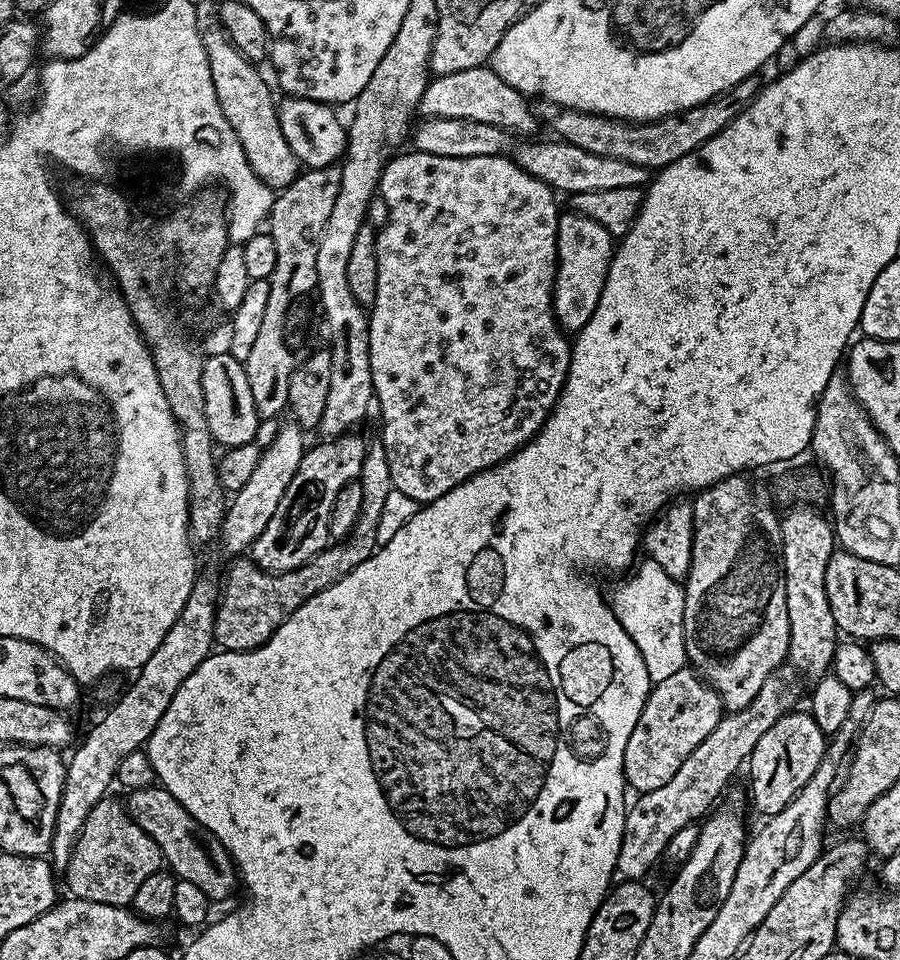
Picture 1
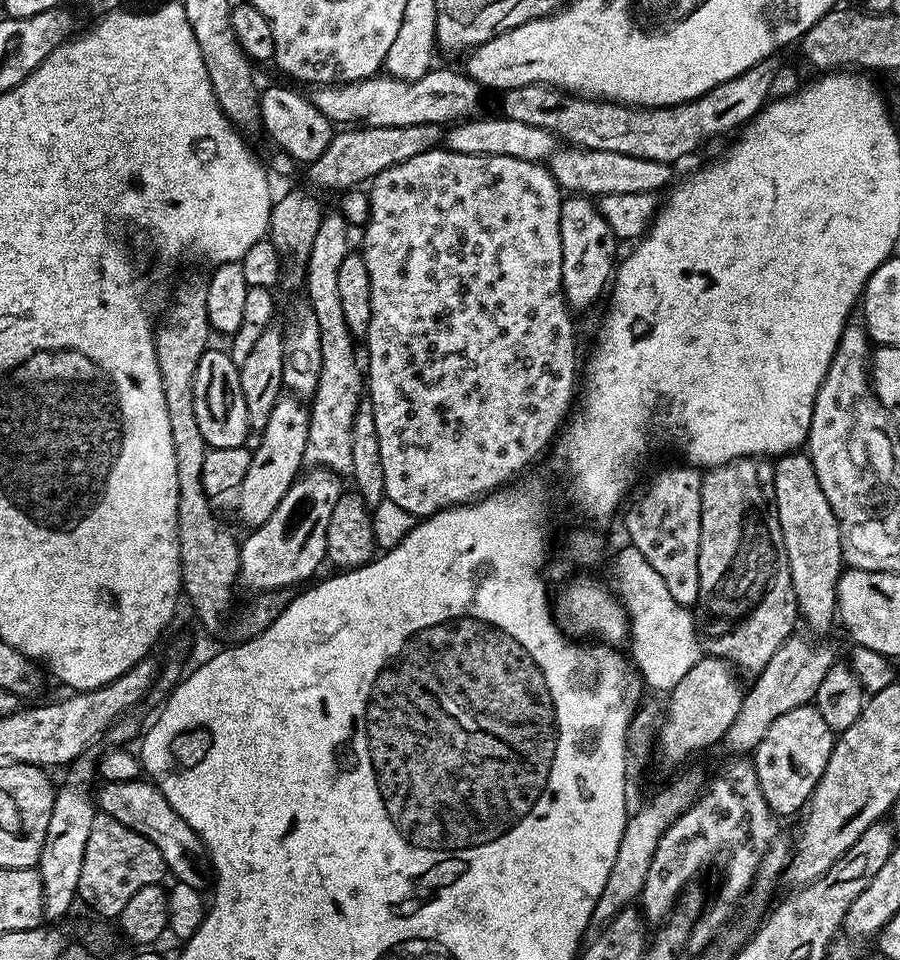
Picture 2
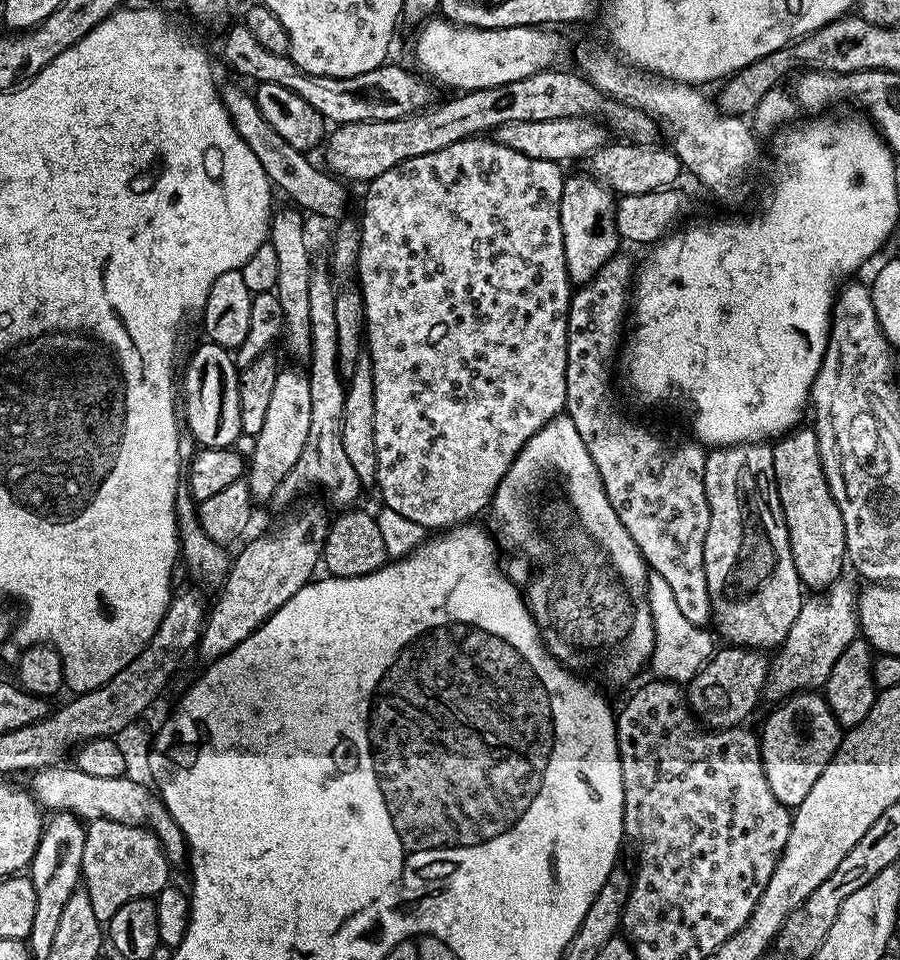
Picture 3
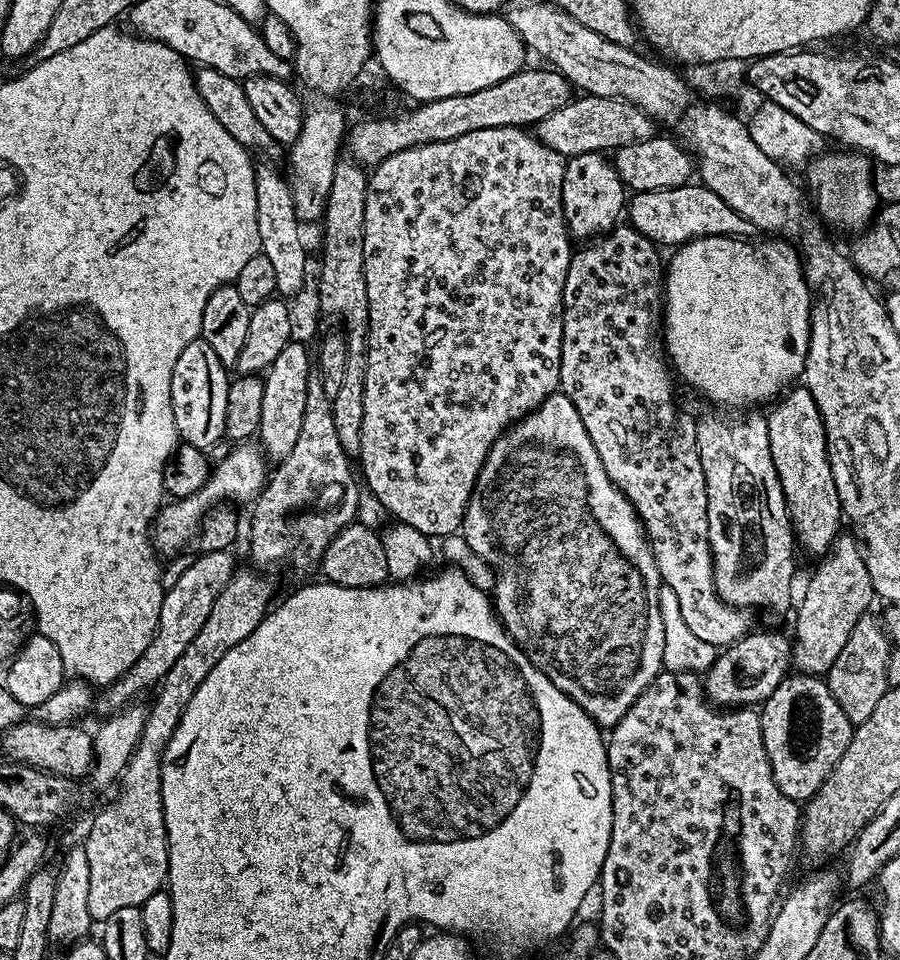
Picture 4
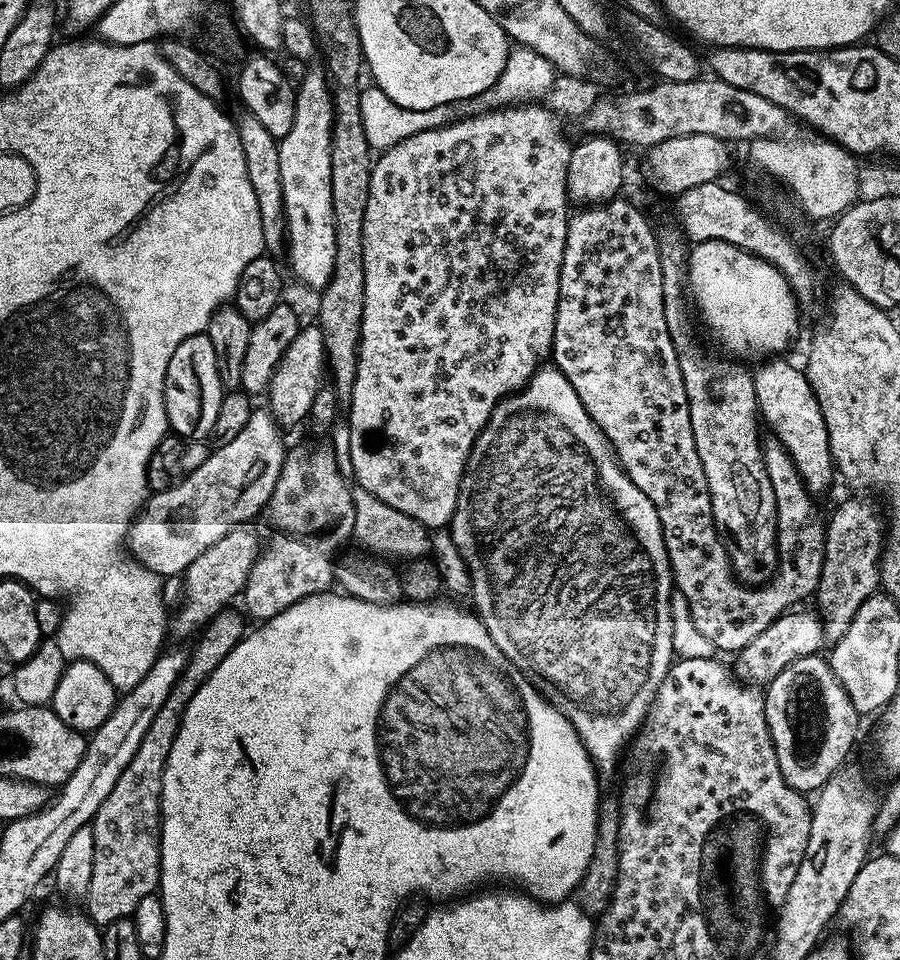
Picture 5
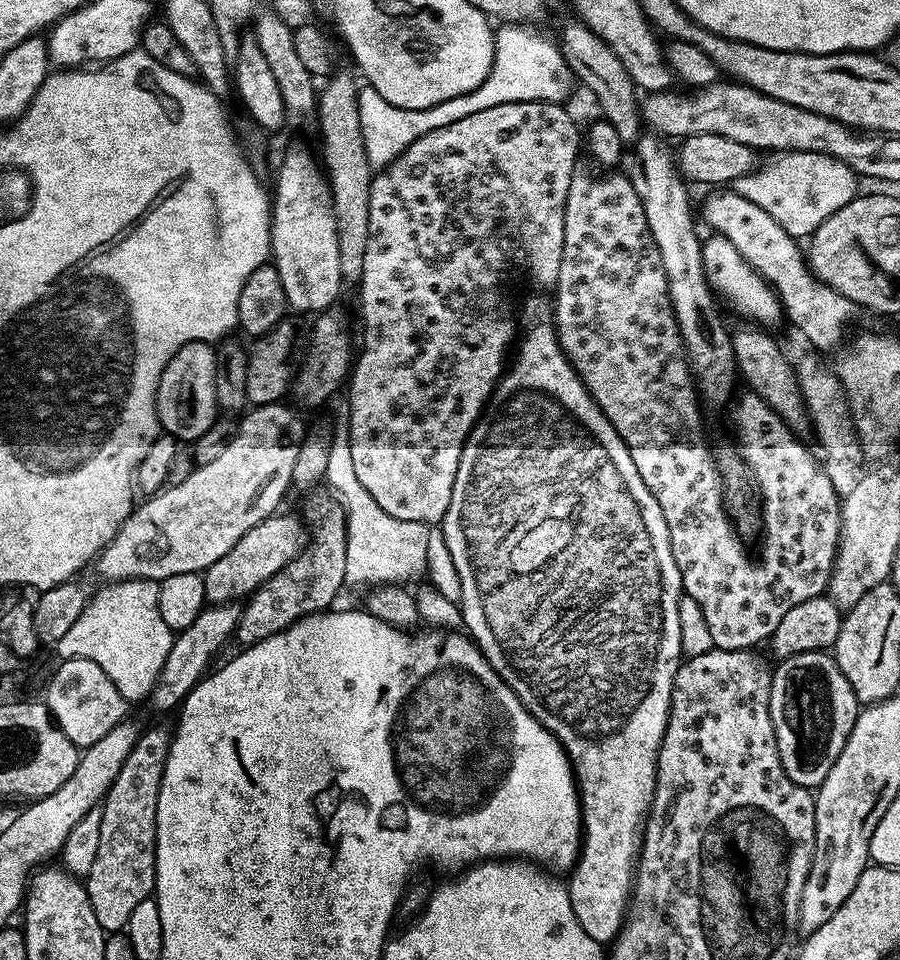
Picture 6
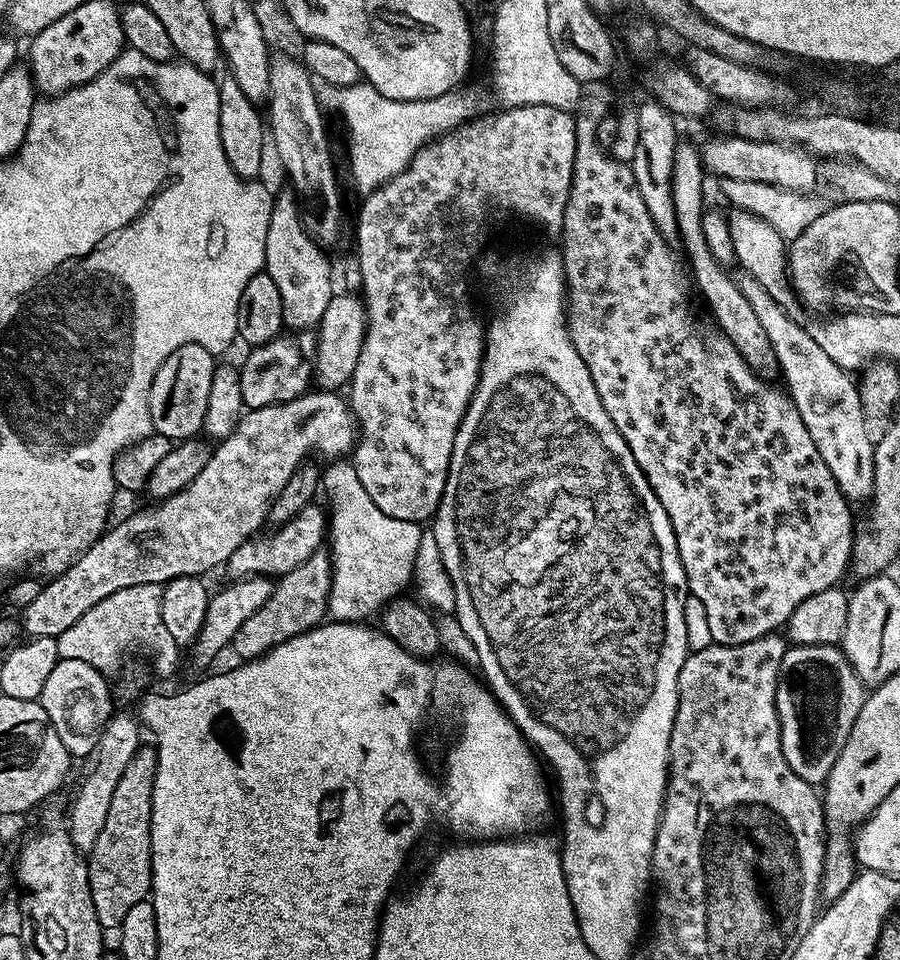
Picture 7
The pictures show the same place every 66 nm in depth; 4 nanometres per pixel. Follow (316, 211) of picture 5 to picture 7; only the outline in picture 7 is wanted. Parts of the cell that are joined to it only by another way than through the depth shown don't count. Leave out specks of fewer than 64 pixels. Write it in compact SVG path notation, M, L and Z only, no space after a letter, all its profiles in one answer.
M277 191L272 202L263 271L267 272L270 278L274 278L278 285L278 294L282 294L285 329L315 329L322 314L326 314L326 306L330 306L334 295L332 268L324 257L325 249L308 235L297 197L291 191L288 192Z

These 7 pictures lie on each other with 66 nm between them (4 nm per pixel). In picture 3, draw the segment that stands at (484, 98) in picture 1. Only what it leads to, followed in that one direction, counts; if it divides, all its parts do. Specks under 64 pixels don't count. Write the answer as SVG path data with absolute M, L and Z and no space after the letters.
M243 26L232 28L225 34L220 56L238 75L245 76L251 82L282 86L285 90L298 94L302 102L314 106L314 110L318 110L325 121L336 126L350 122L402 120L406 116L415 116L417 112L425 111L433 103L432 88L428 85L431 83L415 71L407 72L393 62L350 78L312 76L309 72L301 72L291 56L279 56L266 50L258 42L258 38L254 38L254 34L250 34L250 30Z

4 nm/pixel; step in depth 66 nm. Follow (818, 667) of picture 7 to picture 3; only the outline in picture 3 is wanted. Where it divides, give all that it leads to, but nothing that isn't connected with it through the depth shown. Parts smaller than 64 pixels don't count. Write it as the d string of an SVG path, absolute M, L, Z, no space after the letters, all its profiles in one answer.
M809 690L806 692L794 692L791 696L779 701L778 706L768 716L768 721L764 724L764 733L759 733L760 761L766 774L766 782L770 784L770 791L778 802L782 802L790 810L796 809L810 794L810 786L818 782L818 774L826 770L826 766L834 758L842 739L842 729L830 706L824 701L823 695L819 691Z

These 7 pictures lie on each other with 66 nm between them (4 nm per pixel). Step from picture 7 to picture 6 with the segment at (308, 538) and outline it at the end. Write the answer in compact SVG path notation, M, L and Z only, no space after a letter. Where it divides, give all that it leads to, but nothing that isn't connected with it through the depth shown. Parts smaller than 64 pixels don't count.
M280 515L267 516L254 526L254 530L246 530L246 534L242 534L242 538L238 538L235 546L226 550L218 562L204 569L205 601L209 605L243 601L301 552L306 543L306 528L301 517Z

